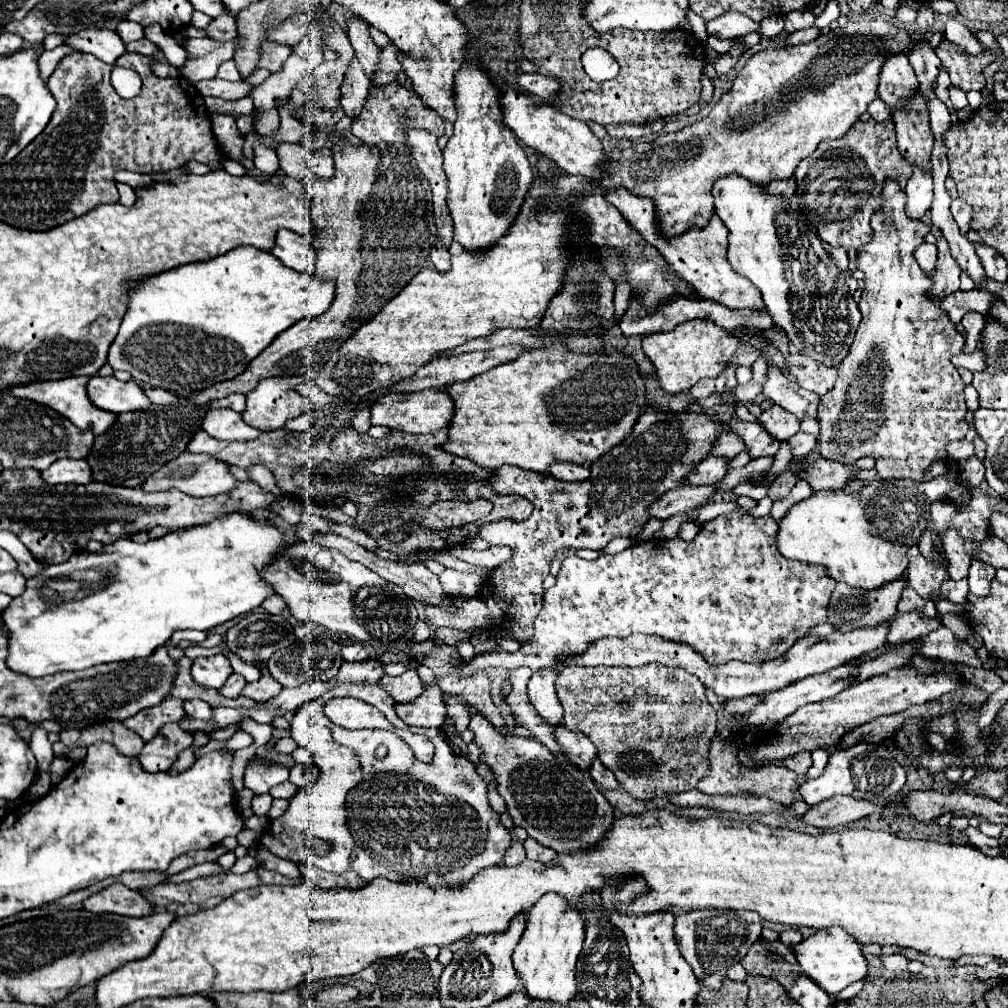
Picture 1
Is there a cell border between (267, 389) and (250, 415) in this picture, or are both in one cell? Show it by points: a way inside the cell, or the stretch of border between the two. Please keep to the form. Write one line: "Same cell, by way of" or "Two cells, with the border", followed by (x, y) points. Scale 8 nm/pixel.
Same cell, by way of (253, 414)

